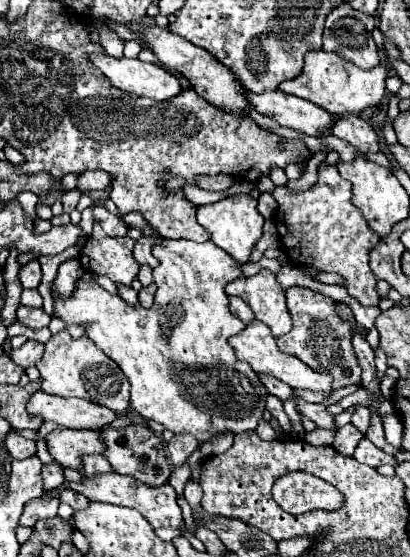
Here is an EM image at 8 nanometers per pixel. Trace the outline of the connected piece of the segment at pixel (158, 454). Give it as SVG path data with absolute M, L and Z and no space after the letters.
M130 425L126 429L108 427L100 431L100 437L102 437L102 443L106 445L104 457L110 461L112 471L120 475L132 475L150 487L160 487L168 481L172 469L166 459L166 449L164 449L166 441L160 435L156 435L150 427L144 427L144 425Z

